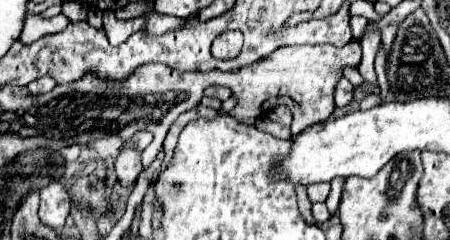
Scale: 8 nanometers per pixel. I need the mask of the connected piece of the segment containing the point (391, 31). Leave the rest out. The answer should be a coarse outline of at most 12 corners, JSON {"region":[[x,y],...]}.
{"region":[[397,25],[381,30],[381,41],[387,55],[391,53]]}

